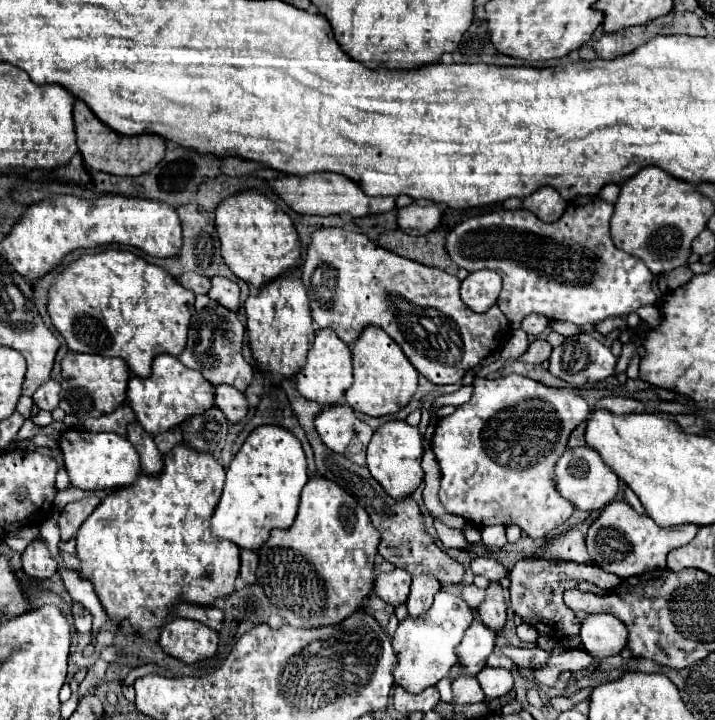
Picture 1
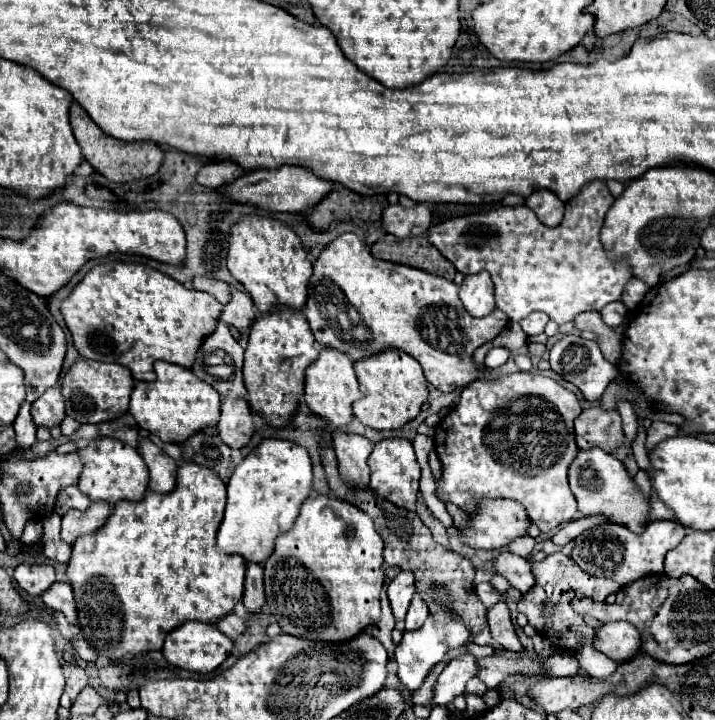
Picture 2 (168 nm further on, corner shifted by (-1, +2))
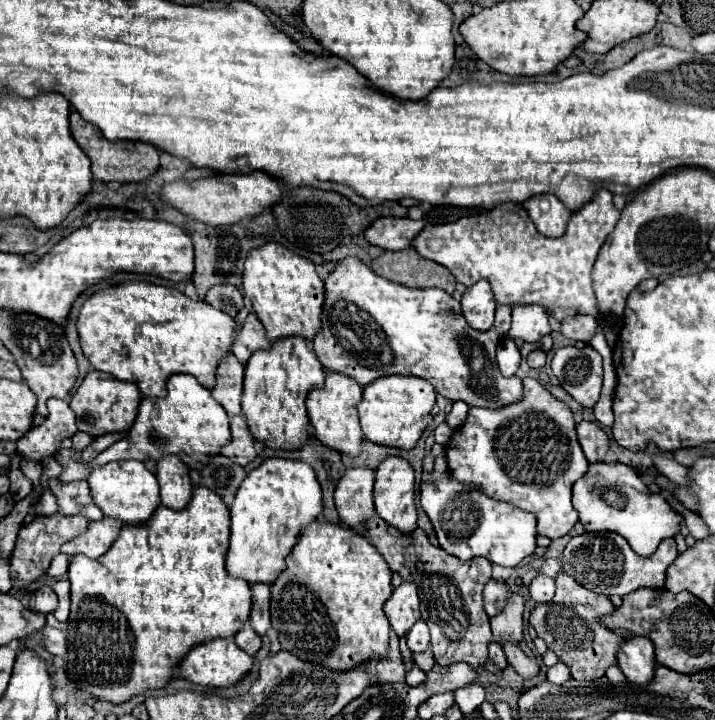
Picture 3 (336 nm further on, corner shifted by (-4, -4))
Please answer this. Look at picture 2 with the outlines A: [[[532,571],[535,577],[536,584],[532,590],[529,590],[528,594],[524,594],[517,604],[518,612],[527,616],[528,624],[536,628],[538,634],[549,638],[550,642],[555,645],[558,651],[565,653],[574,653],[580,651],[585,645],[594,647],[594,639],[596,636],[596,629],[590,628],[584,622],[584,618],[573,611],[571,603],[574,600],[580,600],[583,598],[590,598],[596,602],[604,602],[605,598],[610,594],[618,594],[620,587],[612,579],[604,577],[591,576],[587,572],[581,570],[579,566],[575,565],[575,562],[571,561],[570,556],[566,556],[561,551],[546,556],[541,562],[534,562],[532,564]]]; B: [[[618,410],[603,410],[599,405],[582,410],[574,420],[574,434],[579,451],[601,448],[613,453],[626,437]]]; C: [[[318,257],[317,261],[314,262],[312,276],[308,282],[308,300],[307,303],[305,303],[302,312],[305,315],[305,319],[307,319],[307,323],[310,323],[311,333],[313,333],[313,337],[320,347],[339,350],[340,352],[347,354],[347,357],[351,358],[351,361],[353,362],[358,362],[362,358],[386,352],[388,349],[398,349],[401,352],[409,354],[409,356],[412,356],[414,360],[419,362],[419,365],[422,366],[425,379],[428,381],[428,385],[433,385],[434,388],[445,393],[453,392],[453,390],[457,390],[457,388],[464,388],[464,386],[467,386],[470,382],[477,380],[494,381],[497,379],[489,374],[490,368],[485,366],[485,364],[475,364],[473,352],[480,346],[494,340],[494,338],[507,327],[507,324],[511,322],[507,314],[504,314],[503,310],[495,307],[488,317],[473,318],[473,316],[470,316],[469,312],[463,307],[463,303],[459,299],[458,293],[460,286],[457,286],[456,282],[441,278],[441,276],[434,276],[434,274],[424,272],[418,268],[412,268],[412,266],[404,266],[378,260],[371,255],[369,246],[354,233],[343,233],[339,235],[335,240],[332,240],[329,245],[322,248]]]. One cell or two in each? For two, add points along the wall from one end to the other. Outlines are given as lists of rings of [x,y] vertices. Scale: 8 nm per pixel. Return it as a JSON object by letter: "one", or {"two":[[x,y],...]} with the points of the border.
{"A":"one","B":"one","C":"one"}

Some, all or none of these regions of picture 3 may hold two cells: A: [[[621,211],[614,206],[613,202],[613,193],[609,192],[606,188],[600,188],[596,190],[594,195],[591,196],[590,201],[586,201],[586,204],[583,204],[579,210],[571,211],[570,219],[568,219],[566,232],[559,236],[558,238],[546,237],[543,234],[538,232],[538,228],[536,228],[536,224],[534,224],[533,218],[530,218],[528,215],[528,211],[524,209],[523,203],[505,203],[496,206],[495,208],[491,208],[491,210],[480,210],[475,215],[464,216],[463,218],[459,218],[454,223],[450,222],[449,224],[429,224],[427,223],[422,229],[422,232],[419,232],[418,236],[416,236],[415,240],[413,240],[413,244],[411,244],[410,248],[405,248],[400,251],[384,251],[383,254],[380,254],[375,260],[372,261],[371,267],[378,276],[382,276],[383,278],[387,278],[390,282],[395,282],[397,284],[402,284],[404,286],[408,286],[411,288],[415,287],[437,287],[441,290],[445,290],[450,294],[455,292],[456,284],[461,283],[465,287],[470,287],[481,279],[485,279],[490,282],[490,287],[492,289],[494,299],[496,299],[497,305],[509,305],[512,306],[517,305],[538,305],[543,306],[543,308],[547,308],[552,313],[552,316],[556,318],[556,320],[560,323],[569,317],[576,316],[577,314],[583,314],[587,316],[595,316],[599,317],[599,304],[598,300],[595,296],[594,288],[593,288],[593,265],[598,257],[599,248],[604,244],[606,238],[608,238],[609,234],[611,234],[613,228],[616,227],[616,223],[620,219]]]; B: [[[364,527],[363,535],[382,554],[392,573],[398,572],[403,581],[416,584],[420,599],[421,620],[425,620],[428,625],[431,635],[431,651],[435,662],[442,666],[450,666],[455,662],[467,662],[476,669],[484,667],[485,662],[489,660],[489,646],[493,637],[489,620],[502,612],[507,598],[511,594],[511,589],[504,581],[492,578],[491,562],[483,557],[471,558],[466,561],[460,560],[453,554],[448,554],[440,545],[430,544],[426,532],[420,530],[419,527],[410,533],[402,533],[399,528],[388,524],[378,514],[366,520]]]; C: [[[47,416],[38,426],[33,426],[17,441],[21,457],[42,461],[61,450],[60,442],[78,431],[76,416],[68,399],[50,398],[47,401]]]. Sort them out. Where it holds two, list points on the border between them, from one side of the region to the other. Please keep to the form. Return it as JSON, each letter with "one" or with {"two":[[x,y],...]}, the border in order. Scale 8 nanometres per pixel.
{"A":{"two":[[411,247],[424,258],[443,265],[457,282]]},"B":{"two":[[492,579],[483,586],[482,591],[483,610],[490,617]]},"C":"one"}

